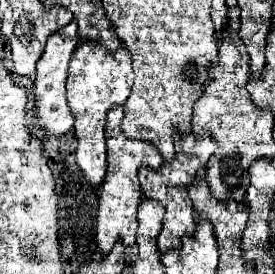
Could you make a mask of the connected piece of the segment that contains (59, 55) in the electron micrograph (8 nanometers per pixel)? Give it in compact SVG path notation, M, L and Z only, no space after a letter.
M71 21L69 25L55 31L47 39L45 53L41 55L41 59L37 63L37 77L35 77L35 103L37 103L37 109L35 109L35 117L37 117L39 125L45 127L47 133L51 133L51 135L65 135L73 127L73 115L71 115L71 109L69 109L67 97L65 97L65 79L67 79L69 59L71 59L73 49L77 47L77 43L79 43L77 23Z

